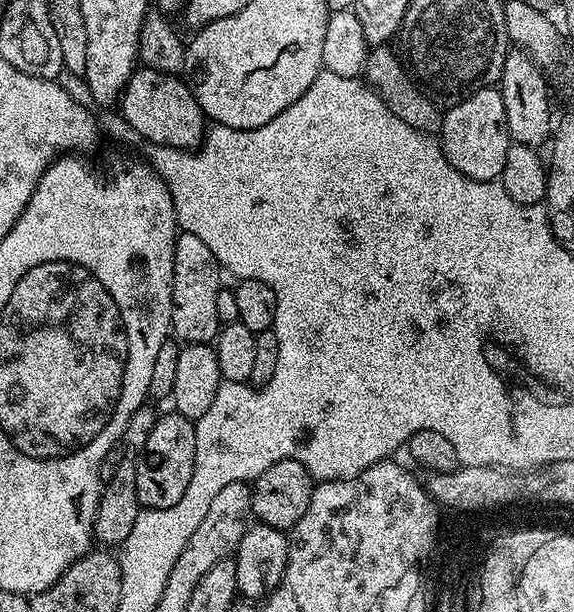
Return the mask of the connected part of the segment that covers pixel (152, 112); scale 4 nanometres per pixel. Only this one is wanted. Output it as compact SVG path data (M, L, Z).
M140 67L133 72L118 102L119 112L148 145L192 151L206 136L206 118L188 82L170 73Z

